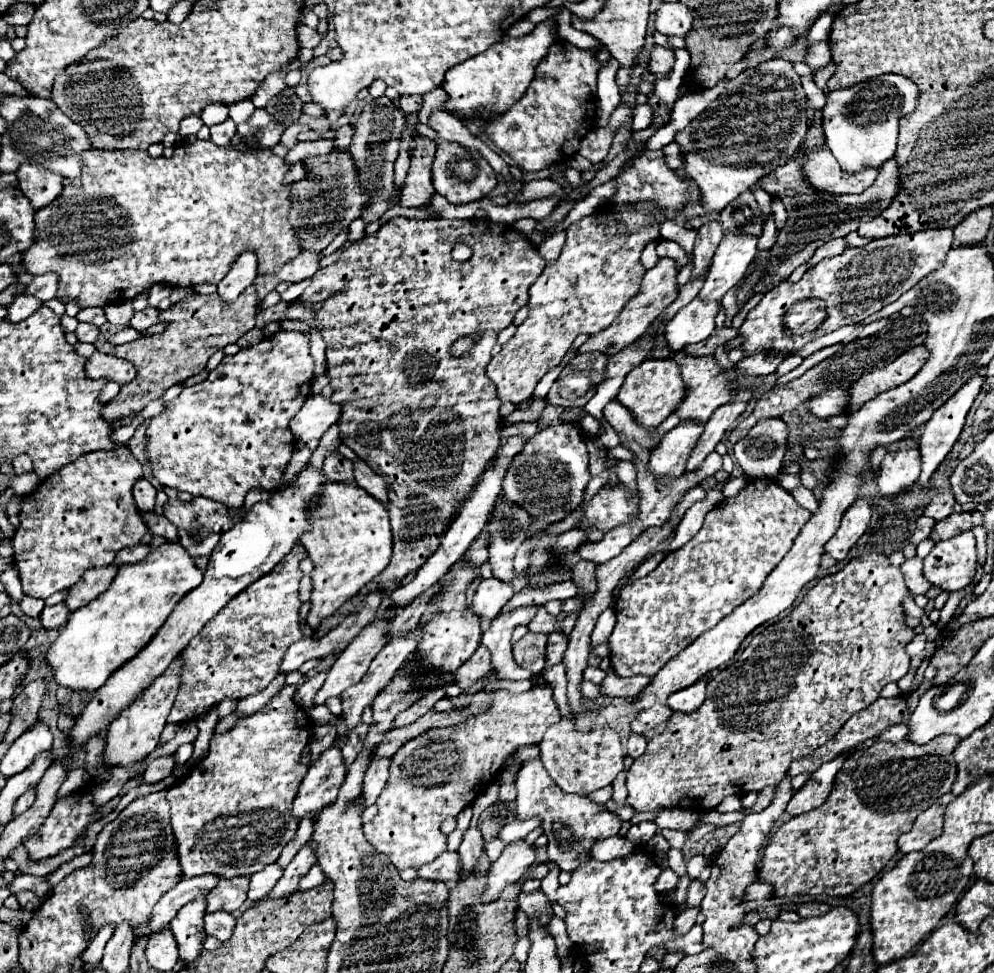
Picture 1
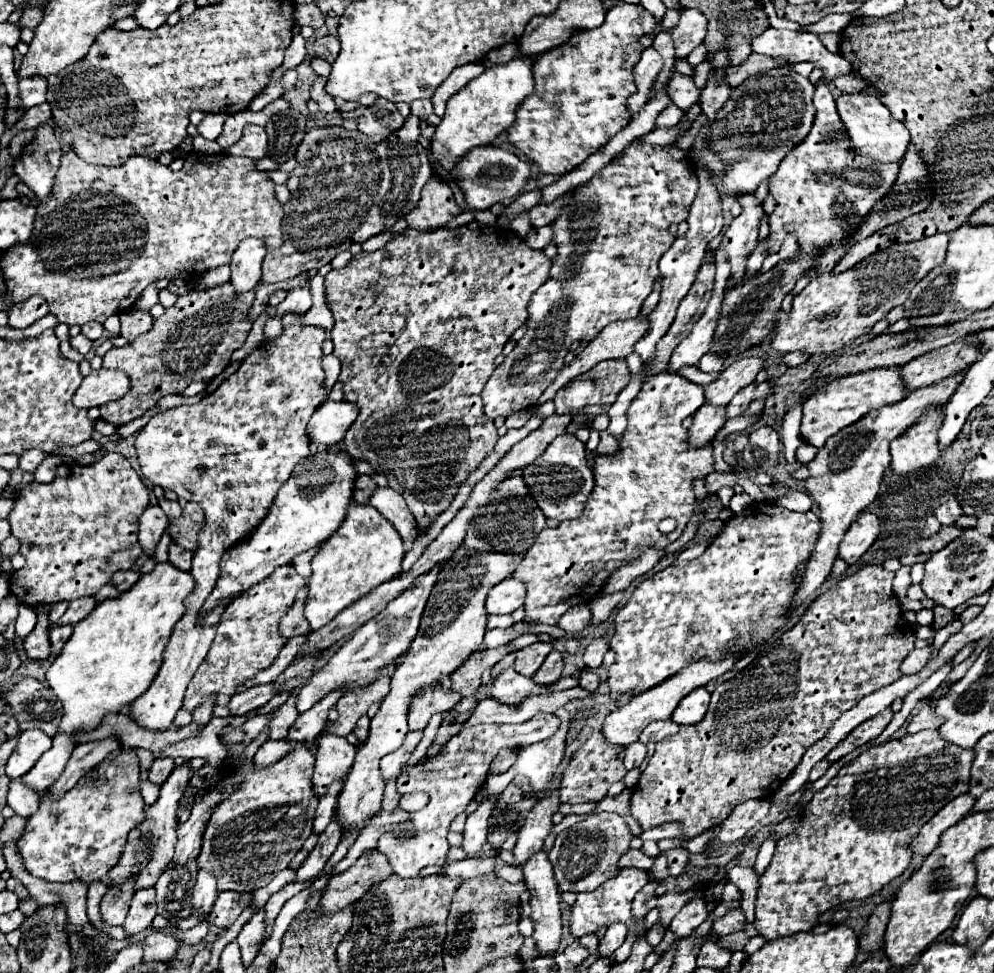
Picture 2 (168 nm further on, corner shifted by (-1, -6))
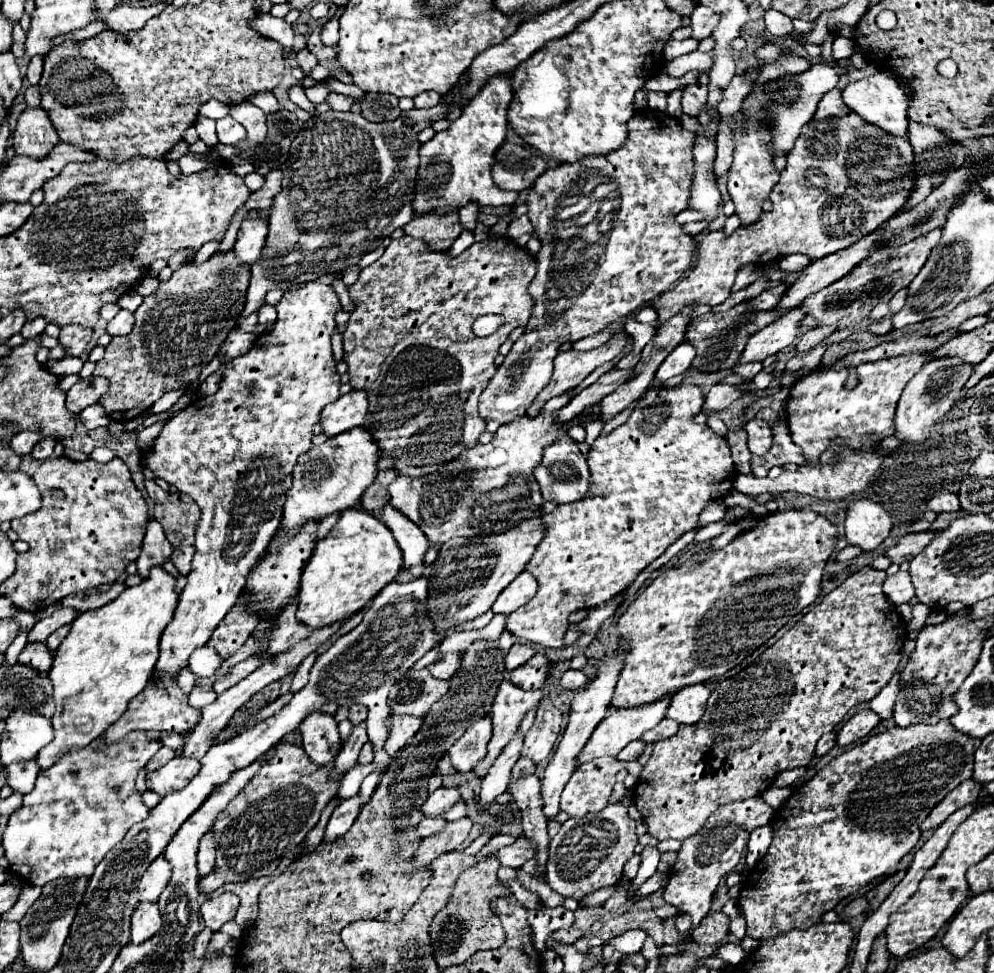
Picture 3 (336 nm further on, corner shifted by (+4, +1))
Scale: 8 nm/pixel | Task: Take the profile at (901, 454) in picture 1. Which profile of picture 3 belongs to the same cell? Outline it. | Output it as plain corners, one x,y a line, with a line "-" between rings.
933,358
933,360
929,360
907,382
907,386
899,398
899,406
897,406
897,414
895,414
895,436
901,442
909,442
909,444
925,442
925,438
933,432
935,424
957,402
959,392
963,390
971,372
973,372
973,366
967,362
961,362
961,358

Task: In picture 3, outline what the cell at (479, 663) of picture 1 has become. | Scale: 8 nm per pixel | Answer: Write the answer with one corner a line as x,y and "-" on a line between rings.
449,652
449,654
443,654
437,660
433,660
429,664
429,672
439,680
449,680
457,672
459,664
461,664
461,654
459,652

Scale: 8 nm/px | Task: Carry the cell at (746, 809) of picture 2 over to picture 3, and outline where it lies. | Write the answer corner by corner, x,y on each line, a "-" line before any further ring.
761,796
741,802
729,802
721,806
717,812
713,812
705,822
705,826
695,836
683,840
683,846
677,852
677,862
669,870
669,880
663,892
663,900
681,912
689,914
693,918
693,928
695,928
709,914
709,906
717,884
725,874
729,874
737,866
751,832
755,828
769,824
771,816
773,808
765,804

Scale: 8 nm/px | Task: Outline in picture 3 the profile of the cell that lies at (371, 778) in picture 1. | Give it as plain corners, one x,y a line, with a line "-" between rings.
391,714
391,732
385,742
385,750
399,752
407,744
407,740
413,738
413,734
419,730
419,726
421,726
421,718

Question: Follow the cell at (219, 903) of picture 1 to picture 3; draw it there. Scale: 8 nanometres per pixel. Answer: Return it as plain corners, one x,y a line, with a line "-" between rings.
223,892
217,898
205,900
201,904
201,916
205,920
205,926
217,932
225,922
233,920
239,908
239,898
233,892

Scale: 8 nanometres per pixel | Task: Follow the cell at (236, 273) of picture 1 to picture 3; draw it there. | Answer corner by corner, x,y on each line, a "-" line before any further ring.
247,216
241,222
235,242
235,254
241,262
253,264
261,256
267,238
267,220
263,216

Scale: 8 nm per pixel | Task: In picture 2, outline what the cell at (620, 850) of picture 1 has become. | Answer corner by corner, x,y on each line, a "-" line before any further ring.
628,849
626,851
626,855
622,855
620,859
618,859
618,867
622,869
622,867
638,867
638,869
646,869
646,871
650,871
650,867
654,865
654,857
648,857
648,855
644,855
640,849

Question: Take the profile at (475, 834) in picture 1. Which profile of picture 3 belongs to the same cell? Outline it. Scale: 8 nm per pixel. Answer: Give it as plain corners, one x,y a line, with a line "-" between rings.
517,732
511,738
511,742
501,750
499,758
489,768
489,774
483,778
479,806
491,804
499,794
503,794
507,790
507,784
511,778
511,768
517,762
517,758
521,756
521,746
523,746
523,736

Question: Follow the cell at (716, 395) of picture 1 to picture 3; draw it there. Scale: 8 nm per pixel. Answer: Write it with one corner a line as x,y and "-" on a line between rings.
793,308
781,314
781,318
773,322
773,326
765,326
765,330
757,332
749,340
741,356
741,362
757,362
757,360
763,362
767,356
789,348
793,340
801,336
799,328
801,328
803,318
805,318
805,310
801,308

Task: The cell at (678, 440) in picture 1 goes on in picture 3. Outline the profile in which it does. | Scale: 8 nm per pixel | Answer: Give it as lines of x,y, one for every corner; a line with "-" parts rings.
717,384
709,390
707,394
707,400
705,400
705,408
709,412
713,410
723,410
727,408
731,402
735,402
737,398
745,396
747,390
739,390
737,386
731,386
731,384

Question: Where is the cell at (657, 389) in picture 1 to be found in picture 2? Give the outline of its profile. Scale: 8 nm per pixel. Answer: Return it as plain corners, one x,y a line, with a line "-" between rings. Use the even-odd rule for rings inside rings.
654,373
646,377
640,393
636,399
632,399
632,405
626,413
628,427
624,431
620,453
614,457
602,457
596,455
594,463
594,493
590,493
590,501
586,501
584,515
580,515
574,521
560,521
554,529
542,529
534,541
534,545
528,549
524,559
520,561
518,569
512,573
518,581
526,585
526,621
536,623
548,623
556,625
558,617
566,613
572,605
588,601
594,593
598,593
606,579
612,575
614,569
624,565
624,561
634,559
642,547
656,545
666,547
672,541
676,541
686,523
690,521
694,513
694,491
692,491
692,479
706,477
712,471
712,447
706,445
702,449
692,449
686,445
686,429
682,427
682,419
688,415
694,415
696,409
704,403
704,387
696,385
676,373
-
662,519
674,519
676,529
672,533
660,531

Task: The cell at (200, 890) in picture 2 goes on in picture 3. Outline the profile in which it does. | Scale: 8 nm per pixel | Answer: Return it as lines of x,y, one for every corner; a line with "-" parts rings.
213,828
201,838
199,854
197,854
197,866
199,866
199,876
207,876
213,866
215,866
215,838
213,838

